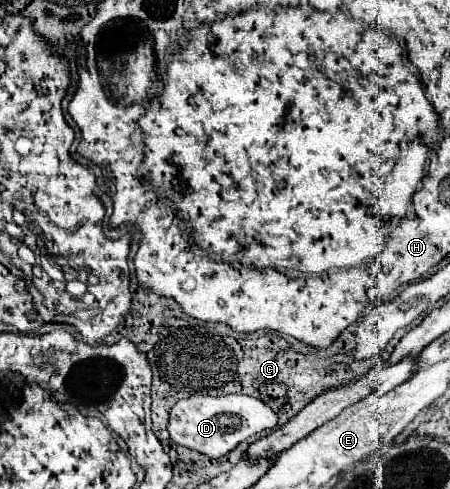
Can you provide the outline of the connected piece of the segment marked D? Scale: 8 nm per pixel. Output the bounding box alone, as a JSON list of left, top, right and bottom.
[168,395,276,459]

